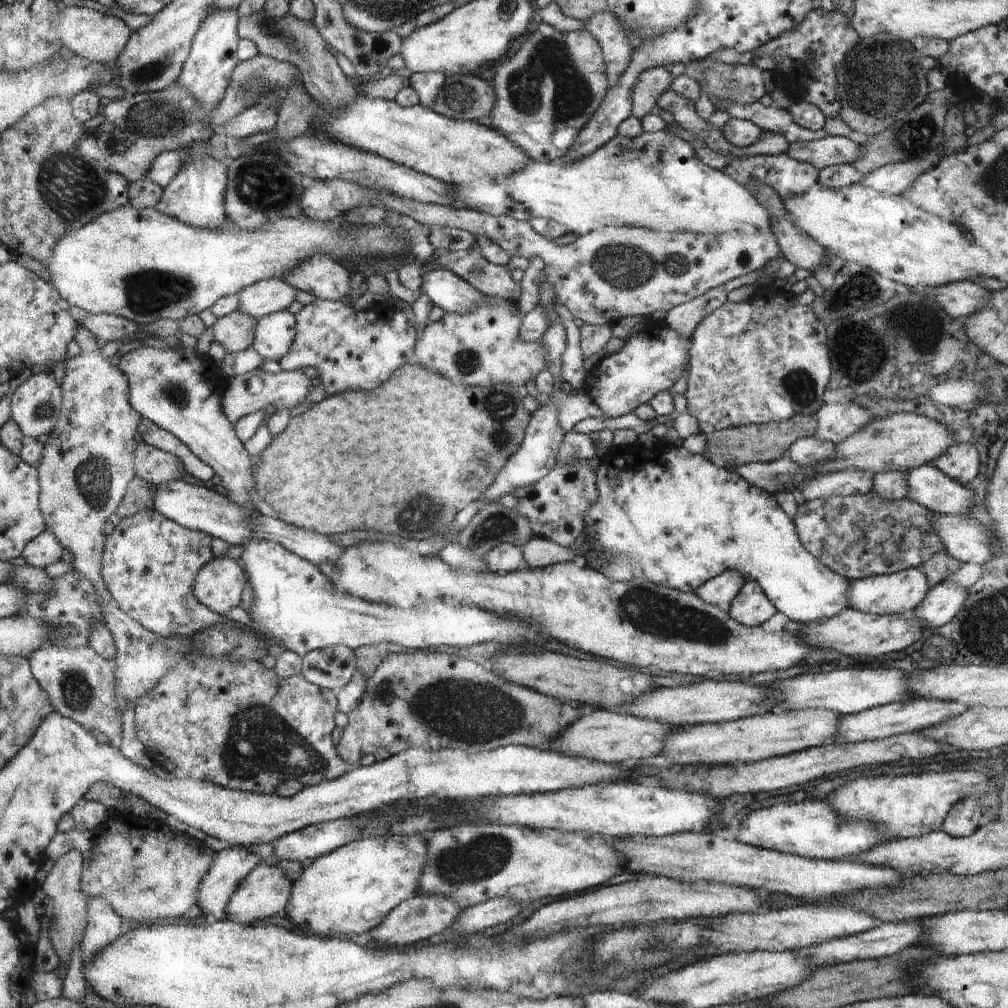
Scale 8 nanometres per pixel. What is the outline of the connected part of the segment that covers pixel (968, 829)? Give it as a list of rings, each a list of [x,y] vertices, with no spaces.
[[[970,795],[962,798],[953,805],[945,820],[945,828],[949,835],[955,837],[967,837],[976,832],[978,822],[982,818],[984,808],[978,805],[978,797]]]

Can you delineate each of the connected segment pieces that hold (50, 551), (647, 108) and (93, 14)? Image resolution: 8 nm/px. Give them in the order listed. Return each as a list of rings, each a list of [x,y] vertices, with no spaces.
[[[48,528],[45,533],[40,534],[26,549],[23,558],[28,565],[39,567],[42,569],[48,568],[56,562],[62,563],[62,558],[66,554],[66,547],[62,545],[58,536]]]
[[[664,67],[644,70],[633,88],[633,114],[642,121],[657,106],[659,97],[671,87],[671,74]]]
[[[62,4],[60,6],[60,38],[63,45],[84,60],[115,65],[127,50],[133,32],[121,17],[102,14],[93,7],[80,8],[76,5],[62,6]]]

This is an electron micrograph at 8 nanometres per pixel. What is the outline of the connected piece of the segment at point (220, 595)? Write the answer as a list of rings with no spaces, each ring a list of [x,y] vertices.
[[[216,557],[199,574],[195,594],[202,604],[226,615],[241,605],[247,585],[247,574],[238,560]]]

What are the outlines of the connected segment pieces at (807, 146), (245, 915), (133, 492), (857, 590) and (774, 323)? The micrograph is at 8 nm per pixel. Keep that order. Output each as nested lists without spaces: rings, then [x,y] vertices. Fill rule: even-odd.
[[[827,135],[816,141],[791,143],[787,154],[822,171],[831,165],[852,165],[860,156],[860,147],[847,137]]]
[[[260,862],[257,867],[238,884],[238,891],[234,894],[228,906],[228,917],[231,921],[241,924],[252,924],[254,920],[264,920],[270,916],[276,916],[284,906],[289,905],[290,890],[293,883],[286,878],[281,867],[268,866]]]
[[[134,478],[134,481],[130,482],[126,498],[122,500],[122,505],[118,508],[117,515],[124,519],[128,516],[136,516],[138,512],[144,512],[144,510],[155,510],[158,488],[158,485],[146,478]]]
[[[919,567],[909,568],[889,575],[873,575],[849,581],[848,607],[876,615],[900,615],[900,604],[902,604],[902,610],[906,610],[906,612],[914,610],[918,604],[925,600],[929,589],[928,579]]]
[[[758,287],[757,293],[741,303],[726,302],[696,326],[689,349],[687,412],[698,420],[704,435],[741,425],[778,423],[798,414],[814,415],[822,406],[822,396],[830,382],[830,358],[826,348],[826,328],[811,306],[799,304],[791,290]]]

